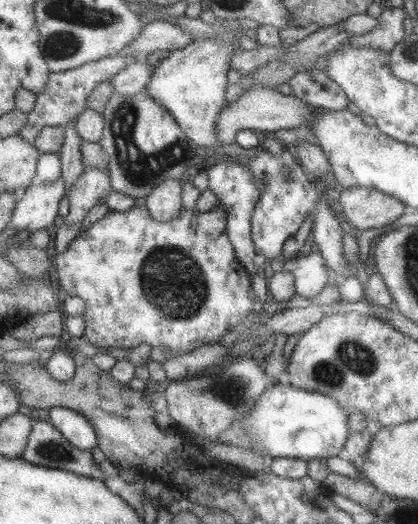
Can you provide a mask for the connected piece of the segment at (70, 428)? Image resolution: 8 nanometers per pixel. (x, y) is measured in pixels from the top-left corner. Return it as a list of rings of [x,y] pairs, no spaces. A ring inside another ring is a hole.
[[[65,407],[52,408],[45,415],[74,446],[92,450],[97,445],[94,424],[82,412]]]

